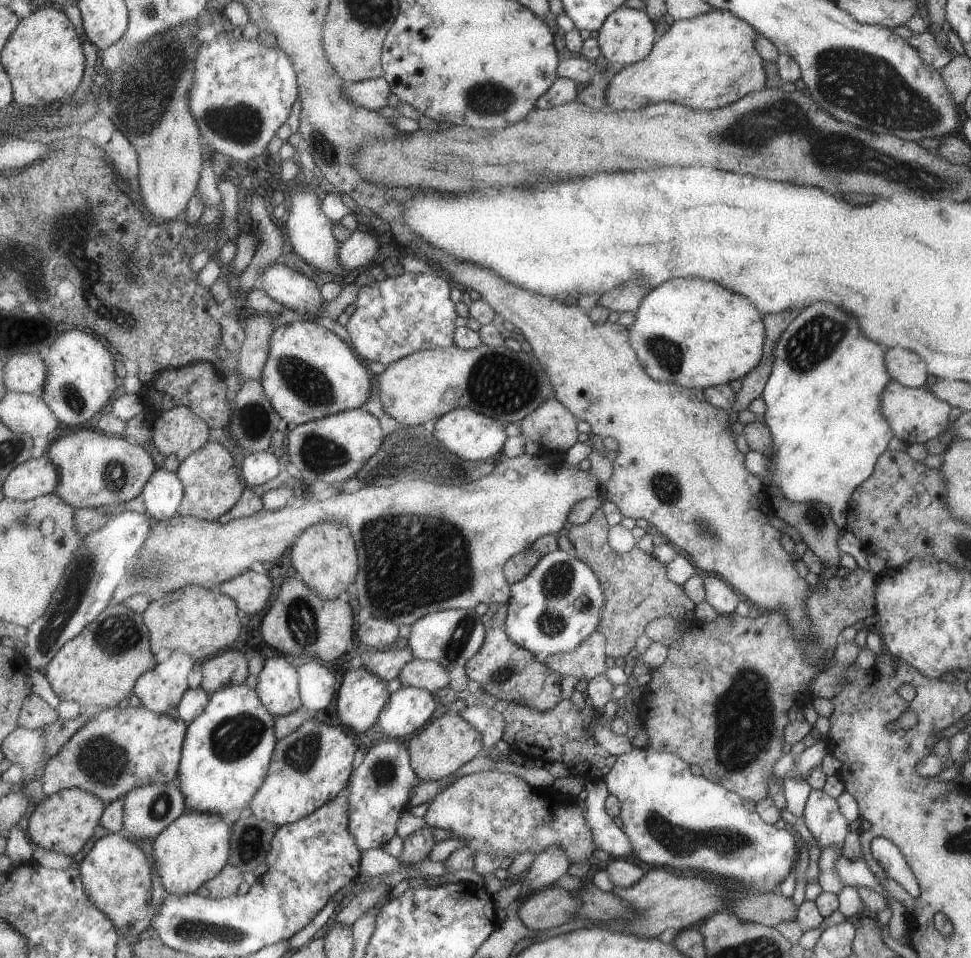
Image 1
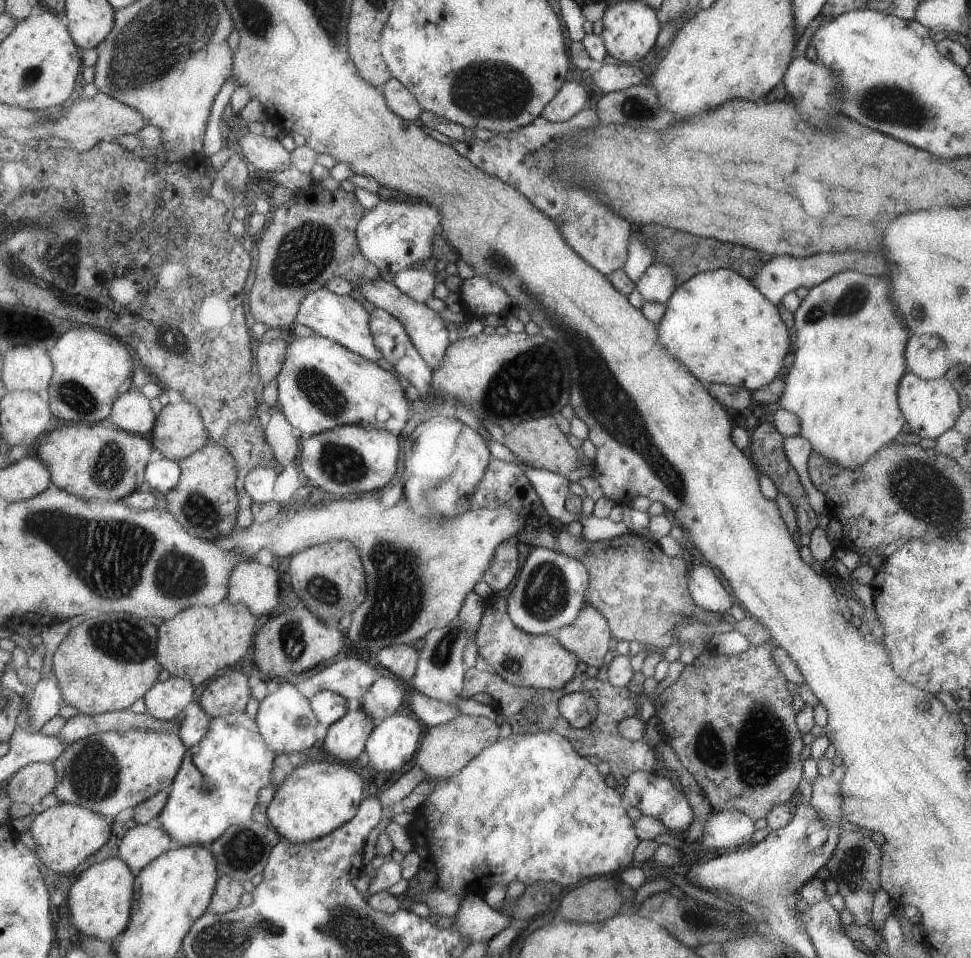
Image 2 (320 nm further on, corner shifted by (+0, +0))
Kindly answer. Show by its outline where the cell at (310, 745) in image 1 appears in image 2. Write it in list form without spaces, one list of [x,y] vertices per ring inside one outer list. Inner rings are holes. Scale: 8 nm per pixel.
[[[297,760],[295,768],[281,786],[274,787],[274,795],[266,814],[278,834],[290,842],[313,842],[321,836],[341,828],[353,816],[357,816],[361,802],[365,800],[363,778],[339,762]]]

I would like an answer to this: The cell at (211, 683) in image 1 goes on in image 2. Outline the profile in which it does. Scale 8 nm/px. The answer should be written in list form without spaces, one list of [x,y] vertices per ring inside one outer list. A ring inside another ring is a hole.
[[[234,667],[206,686],[199,705],[213,718],[244,712],[251,698],[249,676]]]

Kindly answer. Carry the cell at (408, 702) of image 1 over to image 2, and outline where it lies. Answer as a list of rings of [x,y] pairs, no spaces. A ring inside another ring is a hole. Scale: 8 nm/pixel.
[[[395,712],[389,718],[385,718],[383,722],[376,726],[372,736],[366,746],[368,757],[371,758],[371,766],[375,770],[383,770],[383,772],[397,772],[401,770],[407,762],[411,762],[411,758],[419,751],[419,740],[423,736],[423,728],[421,722],[413,714],[405,715],[401,712]]]

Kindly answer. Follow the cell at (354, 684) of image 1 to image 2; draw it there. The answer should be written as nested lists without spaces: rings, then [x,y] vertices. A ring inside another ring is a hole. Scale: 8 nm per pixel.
[[[353,704],[349,712],[328,730],[324,748],[339,760],[357,761],[366,751],[369,736],[372,736],[376,726],[375,720],[363,710],[363,706]]]

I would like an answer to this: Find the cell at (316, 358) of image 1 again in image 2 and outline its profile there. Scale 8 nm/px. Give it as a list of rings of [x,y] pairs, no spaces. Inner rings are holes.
[[[318,334],[309,338],[292,337],[276,381],[278,404],[296,433],[317,435],[345,424],[365,424],[402,435],[412,417],[409,416],[412,404],[393,372]]]

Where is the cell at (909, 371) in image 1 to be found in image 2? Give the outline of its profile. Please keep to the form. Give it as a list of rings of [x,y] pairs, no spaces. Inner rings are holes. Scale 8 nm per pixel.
[[[931,334],[911,336],[905,348],[905,364],[908,373],[920,379],[937,379],[953,366],[949,359],[949,348]]]

